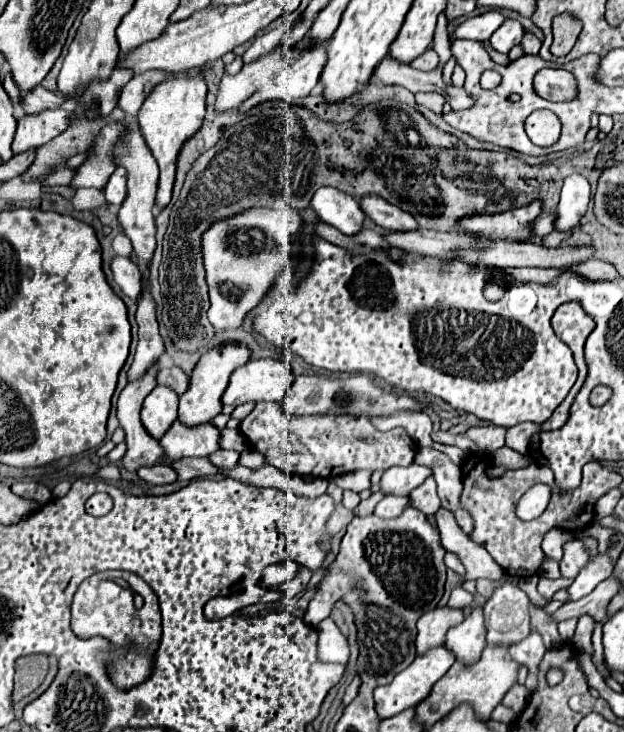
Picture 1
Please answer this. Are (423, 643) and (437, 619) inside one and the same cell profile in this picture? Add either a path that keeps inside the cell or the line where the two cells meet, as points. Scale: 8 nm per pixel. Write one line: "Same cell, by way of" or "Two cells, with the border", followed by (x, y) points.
Same cell, by way of (436, 636)

